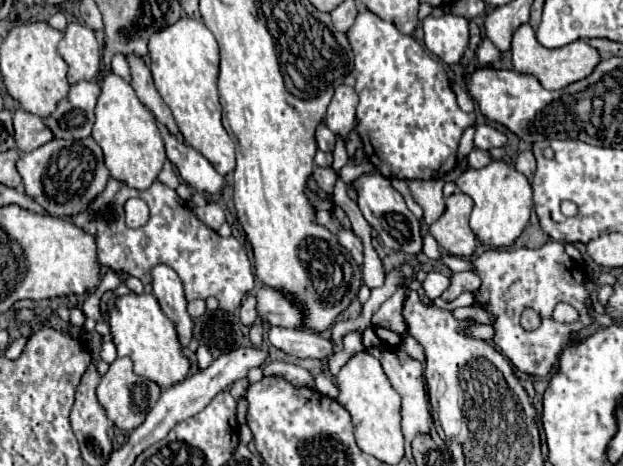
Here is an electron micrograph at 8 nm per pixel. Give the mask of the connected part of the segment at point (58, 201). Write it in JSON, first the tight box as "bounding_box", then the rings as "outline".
{"bounding_box":[16,138,110,218],"outline":[[[54,138],[28,154],[20,154],[16,168],[18,174],[22,176],[26,196],[40,204],[46,214],[60,218],[82,214],[90,206],[90,202],[98,194],[102,194],[110,178],[102,160],[102,150],[92,138],[84,140]]]}

